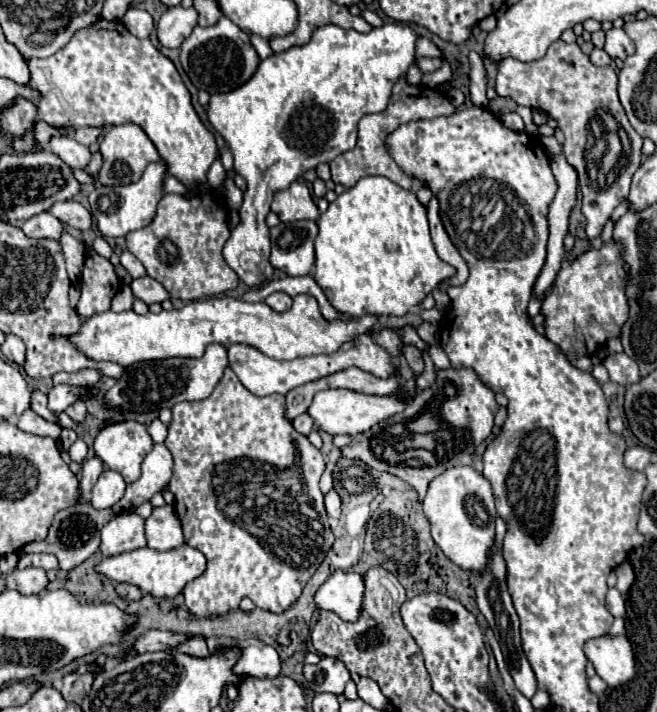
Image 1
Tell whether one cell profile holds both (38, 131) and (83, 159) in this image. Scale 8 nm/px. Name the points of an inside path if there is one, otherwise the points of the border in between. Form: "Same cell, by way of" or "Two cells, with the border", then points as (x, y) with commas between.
Two cells, with the border (46, 149), (52, 137), (68, 135)

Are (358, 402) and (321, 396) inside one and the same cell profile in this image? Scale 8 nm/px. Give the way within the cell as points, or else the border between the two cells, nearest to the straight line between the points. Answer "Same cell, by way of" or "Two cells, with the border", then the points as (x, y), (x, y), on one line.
Same cell, by way of (340, 403)

